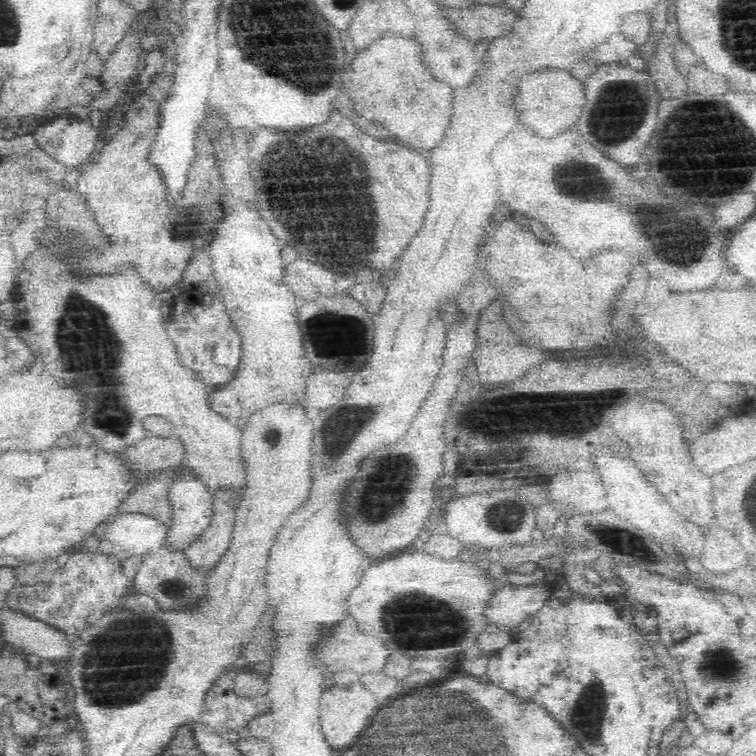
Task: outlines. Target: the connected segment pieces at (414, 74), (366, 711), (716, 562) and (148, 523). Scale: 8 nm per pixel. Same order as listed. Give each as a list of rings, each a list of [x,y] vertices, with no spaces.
[[[384,36],[360,52],[352,62],[348,82],[348,98],[354,102],[356,114],[366,120],[380,122],[402,144],[412,148],[436,148],[450,124],[452,116],[452,88],[444,82],[430,78],[422,56],[420,44],[408,38]]]
[[[352,682],[350,686],[332,686],[330,690],[325,688],[320,700],[320,722],[322,732],[328,740],[328,744],[348,744],[358,738],[358,734],[366,728],[368,716],[376,710],[376,700],[368,690],[364,690],[362,682]]]
[[[712,524],[710,528],[705,529],[705,533],[708,536],[704,536],[705,547],[699,558],[702,558],[700,562],[704,564],[703,570],[707,574],[728,574],[746,564],[746,552],[740,548],[738,540],[730,530],[714,528]]]
[[[120,514],[102,535],[106,548],[114,548],[122,561],[141,559],[164,546],[166,526],[144,514]]]

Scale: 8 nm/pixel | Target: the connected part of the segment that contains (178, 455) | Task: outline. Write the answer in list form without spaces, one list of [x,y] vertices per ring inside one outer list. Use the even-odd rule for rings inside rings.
[[[148,436],[146,440],[140,440],[140,444],[134,444],[124,450],[124,458],[130,462],[130,466],[146,476],[152,476],[154,472],[164,470],[168,466],[178,466],[184,454],[184,444],[174,436]]]

